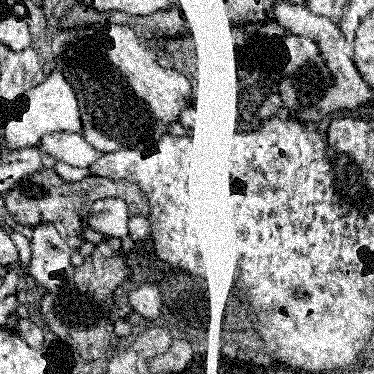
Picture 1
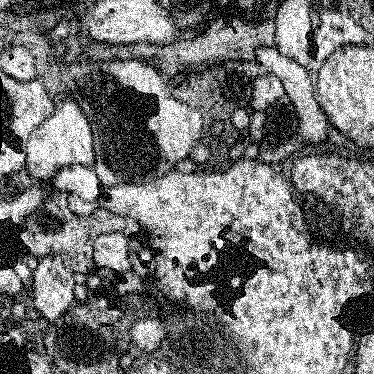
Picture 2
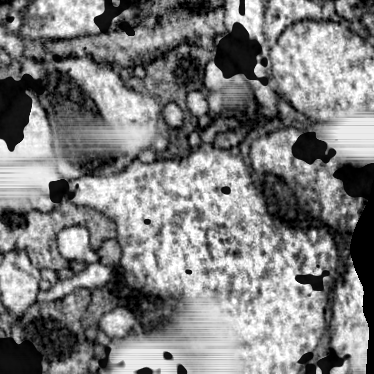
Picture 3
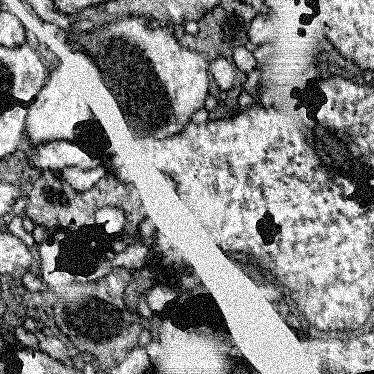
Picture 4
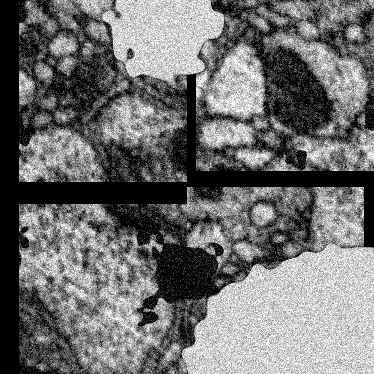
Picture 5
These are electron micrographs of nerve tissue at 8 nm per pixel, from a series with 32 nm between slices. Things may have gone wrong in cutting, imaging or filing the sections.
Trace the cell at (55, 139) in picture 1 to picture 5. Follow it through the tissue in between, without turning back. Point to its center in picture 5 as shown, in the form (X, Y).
(218, 134)

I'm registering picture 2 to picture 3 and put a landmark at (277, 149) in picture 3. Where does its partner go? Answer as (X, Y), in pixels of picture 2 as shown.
(317, 169)

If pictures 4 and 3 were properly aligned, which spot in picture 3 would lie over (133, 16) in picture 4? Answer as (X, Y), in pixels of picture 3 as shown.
(77, 61)

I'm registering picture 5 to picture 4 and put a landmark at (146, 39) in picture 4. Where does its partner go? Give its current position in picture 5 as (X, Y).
(303, 44)

